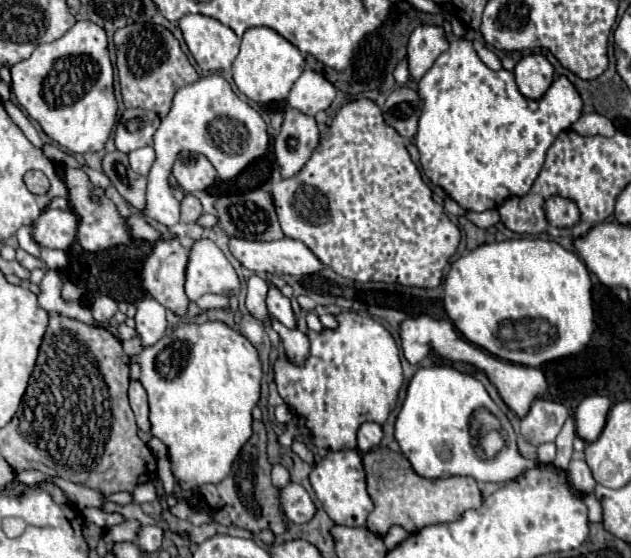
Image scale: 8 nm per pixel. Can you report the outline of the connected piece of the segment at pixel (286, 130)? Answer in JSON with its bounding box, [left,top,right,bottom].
[275,109,319,177]

